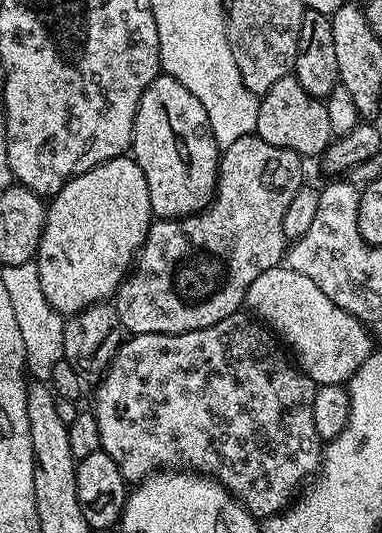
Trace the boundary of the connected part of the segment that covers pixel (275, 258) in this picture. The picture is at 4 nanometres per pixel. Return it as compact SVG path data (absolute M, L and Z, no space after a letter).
M255 133L246 137L238 137L238 141L234 141L234 145L223 148L220 157L220 170L216 173L216 194L212 202L199 215L188 215L185 219L156 219L148 228L148 235L134 260L134 270L120 284L114 296L114 306L120 318L120 327L129 336L142 333L181 335L190 333L194 329L206 329L206 325L214 325L226 317L237 314L245 306L250 285L254 285L256 278L261 273L266 273L266 269L281 266L282 260L285 258L286 238L283 233L283 218L294 195L298 193L300 187L305 186L304 163L305 160L298 153L294 153L290 149L282 149L278 145L270 145L270 141L262 141L262 137Z

